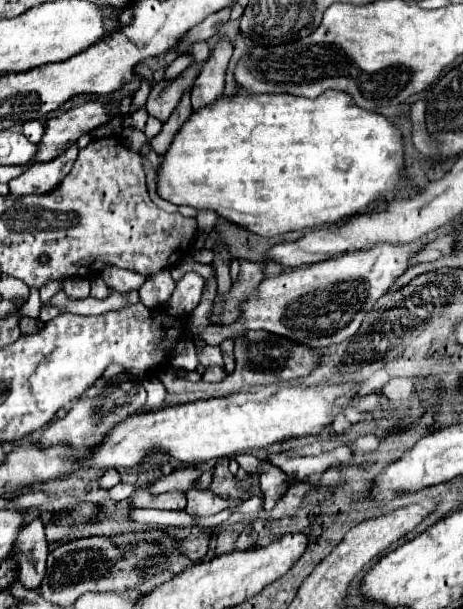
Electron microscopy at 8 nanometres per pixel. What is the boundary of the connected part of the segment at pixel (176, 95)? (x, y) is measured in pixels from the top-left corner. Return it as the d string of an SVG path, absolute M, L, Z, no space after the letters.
M203 61L193 63L183 73L179 73L175 79L161 79L159 83L155 83L147 97L147 103L145 103L147 113L165 123L169 119L169 115L175 111L175 107L179 105L181 97L193 87L203 65L205 65Z

